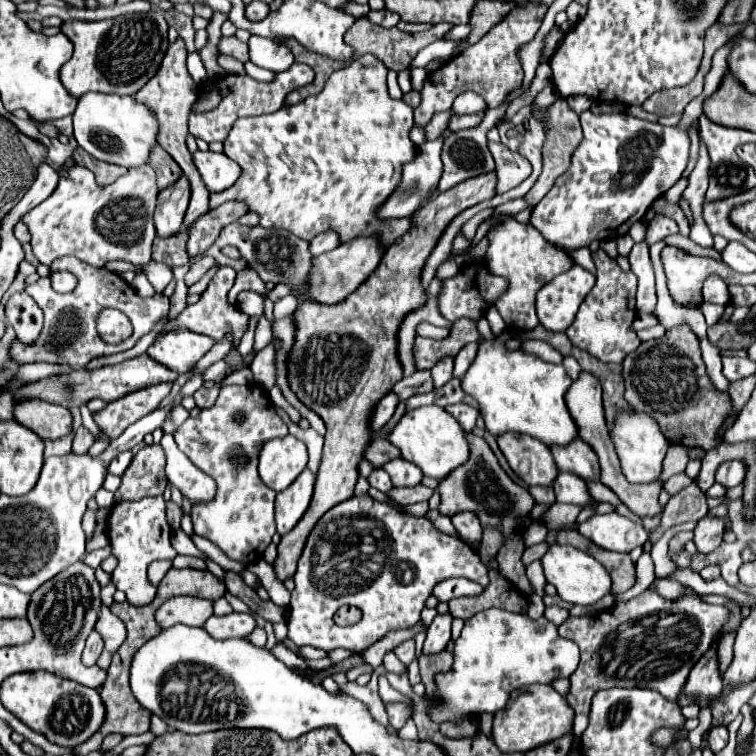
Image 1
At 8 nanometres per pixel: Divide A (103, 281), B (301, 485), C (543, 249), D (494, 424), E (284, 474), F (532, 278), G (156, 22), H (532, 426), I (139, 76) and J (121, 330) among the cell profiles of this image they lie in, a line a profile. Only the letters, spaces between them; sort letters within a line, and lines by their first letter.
A
B
C F
D H
E
G I
J

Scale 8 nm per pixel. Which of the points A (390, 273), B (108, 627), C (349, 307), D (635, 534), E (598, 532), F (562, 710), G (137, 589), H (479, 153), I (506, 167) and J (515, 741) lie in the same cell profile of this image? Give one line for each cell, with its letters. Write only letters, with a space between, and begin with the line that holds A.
A C
B
D E
F J
G
H
I

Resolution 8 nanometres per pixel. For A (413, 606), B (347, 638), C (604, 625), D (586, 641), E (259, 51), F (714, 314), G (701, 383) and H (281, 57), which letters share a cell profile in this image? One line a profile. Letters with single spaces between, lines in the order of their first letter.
A B
C D
E H
F
G

